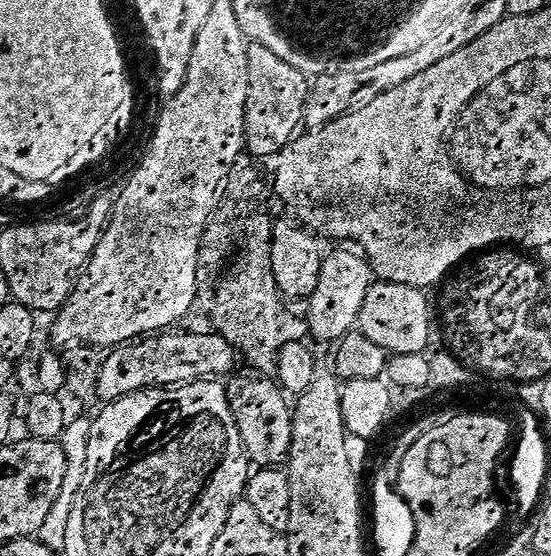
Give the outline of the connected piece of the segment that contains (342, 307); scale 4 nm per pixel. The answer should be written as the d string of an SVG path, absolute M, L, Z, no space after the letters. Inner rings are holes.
M335 251L322 260L317 289L309 300L311 312L307 315L307 323L311 326L312 337L323 343L338 344L350 331L356 330L361 305L373 282L371 264L362 254L351 251Z

